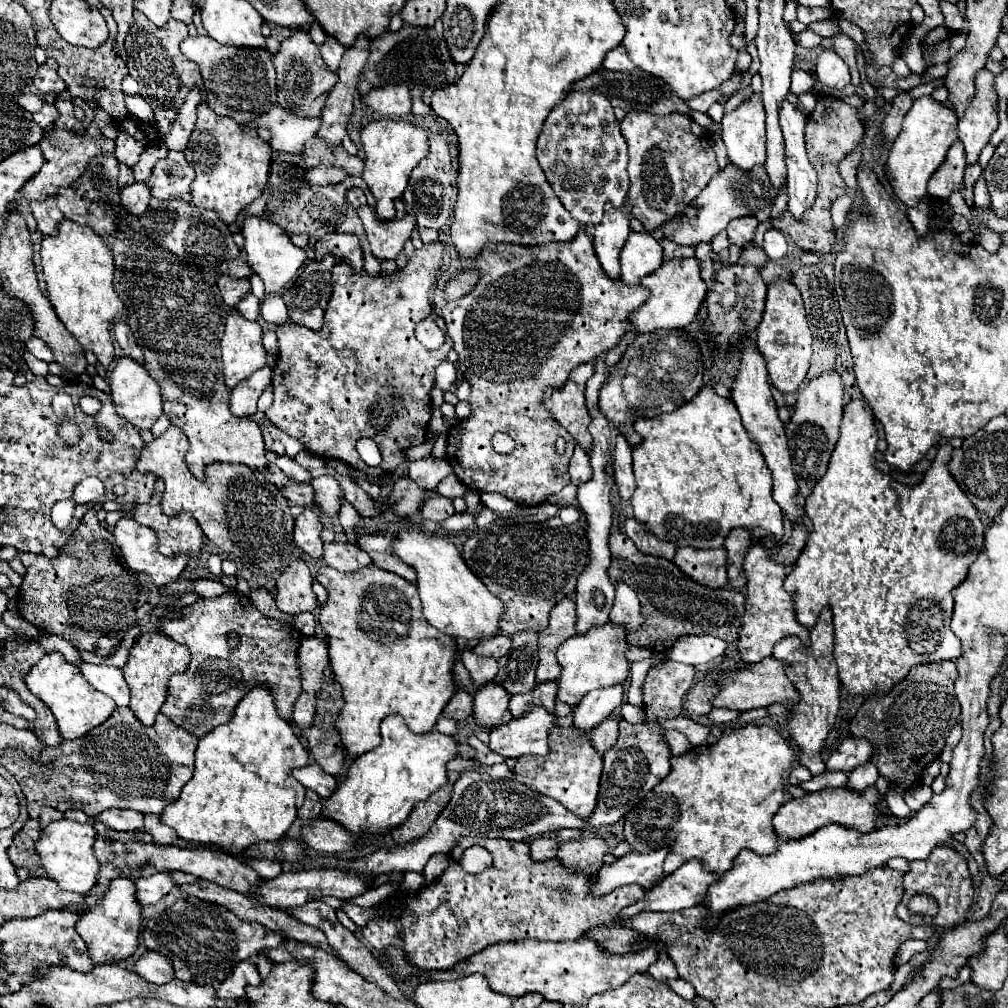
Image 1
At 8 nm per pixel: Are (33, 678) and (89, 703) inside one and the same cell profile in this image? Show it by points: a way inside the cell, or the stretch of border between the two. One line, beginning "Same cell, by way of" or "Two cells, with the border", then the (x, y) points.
Same cell, by way of (74, 704)

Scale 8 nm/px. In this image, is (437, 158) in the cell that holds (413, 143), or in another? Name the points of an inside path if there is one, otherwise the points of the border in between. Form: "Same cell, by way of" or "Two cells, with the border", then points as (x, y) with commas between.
Two cells, with the border (402, 198), (403, 194), (405, 193), (411, 172), (415, 169), (415, 166), (429, 153), (430, 133)

